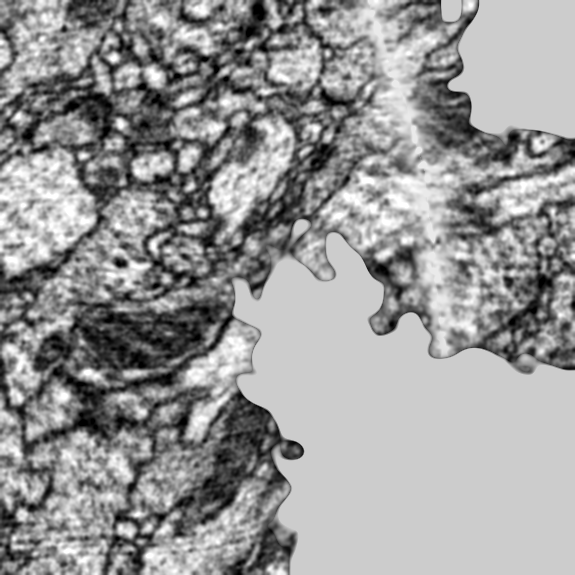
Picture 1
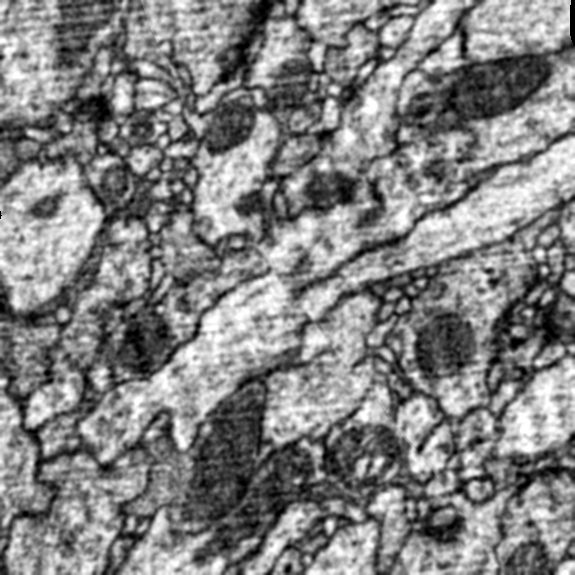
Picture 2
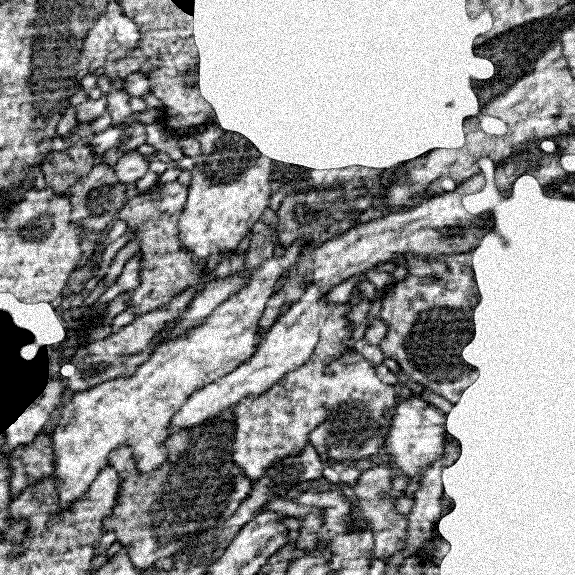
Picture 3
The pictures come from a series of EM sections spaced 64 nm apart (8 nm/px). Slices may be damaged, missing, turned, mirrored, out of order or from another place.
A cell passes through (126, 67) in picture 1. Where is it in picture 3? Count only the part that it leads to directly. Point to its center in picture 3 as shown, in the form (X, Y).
(118, 103)

